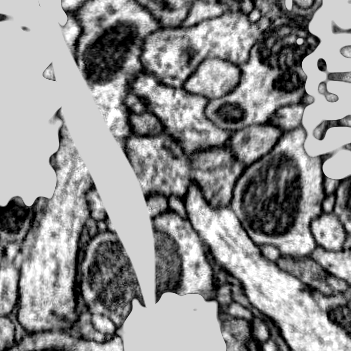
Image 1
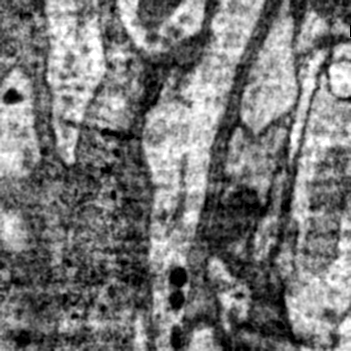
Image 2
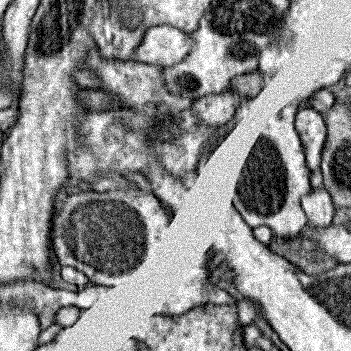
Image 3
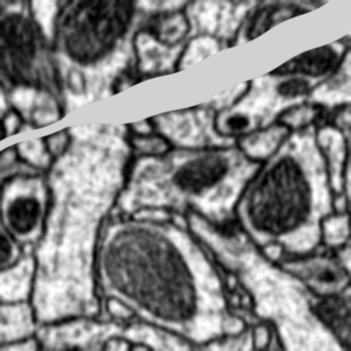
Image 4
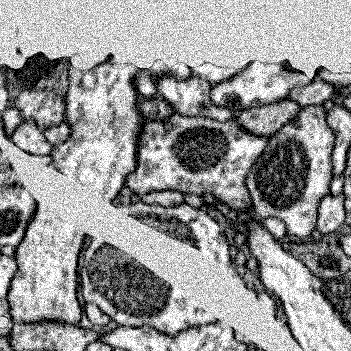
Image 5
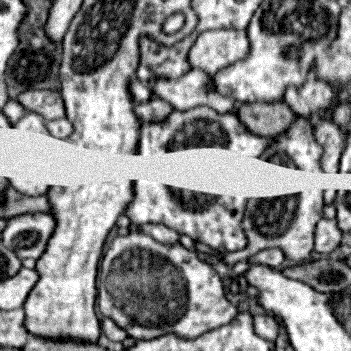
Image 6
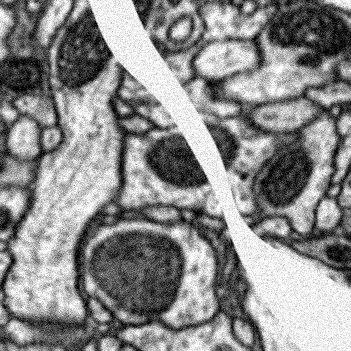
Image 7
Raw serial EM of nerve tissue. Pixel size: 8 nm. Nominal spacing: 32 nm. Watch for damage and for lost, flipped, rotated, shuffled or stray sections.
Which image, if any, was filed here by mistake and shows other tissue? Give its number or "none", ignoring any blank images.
2

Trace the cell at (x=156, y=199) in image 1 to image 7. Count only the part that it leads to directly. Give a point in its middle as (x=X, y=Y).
(x=163, y=215)

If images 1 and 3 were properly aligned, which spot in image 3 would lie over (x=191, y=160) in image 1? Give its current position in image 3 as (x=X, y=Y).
(x=149, y=134)

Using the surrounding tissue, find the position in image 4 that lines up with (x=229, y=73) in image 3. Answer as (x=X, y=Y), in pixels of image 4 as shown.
(x=275, y=109)

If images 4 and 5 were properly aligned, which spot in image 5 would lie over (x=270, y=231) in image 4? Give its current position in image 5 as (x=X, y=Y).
(x=272, y=206)

